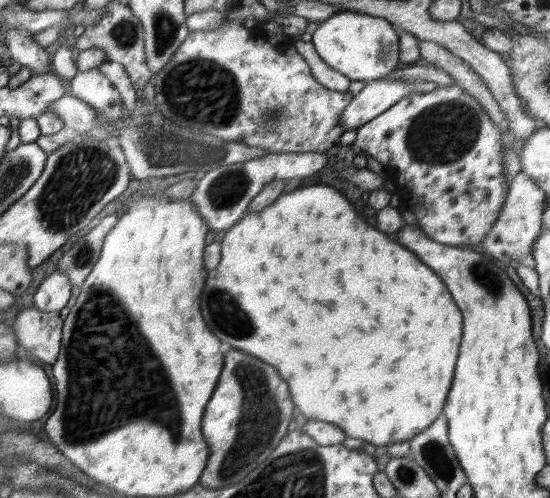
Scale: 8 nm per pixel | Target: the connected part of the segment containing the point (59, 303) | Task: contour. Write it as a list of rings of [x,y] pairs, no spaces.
[[[55,270],[35,291],[33,295],[33,307],[39,311],[61,312],[71,299],[71,288],[69,276],[66,273]]]

